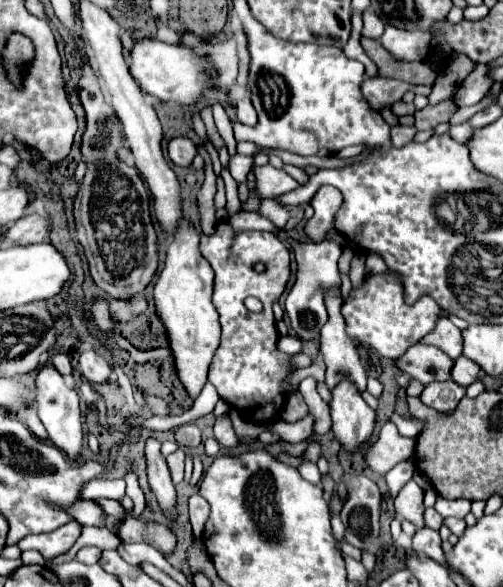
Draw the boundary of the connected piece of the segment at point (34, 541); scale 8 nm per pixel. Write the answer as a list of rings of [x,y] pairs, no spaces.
[[[72,520],[72,522],[56,528],[54,532],[26,536],[18,542],[18,546],[20,546],[20,550],[38,550],[42,556],[56,558],[56,556],[66,554],[74,546],[78,536],[80,536],[80,524],[76,520]]]

